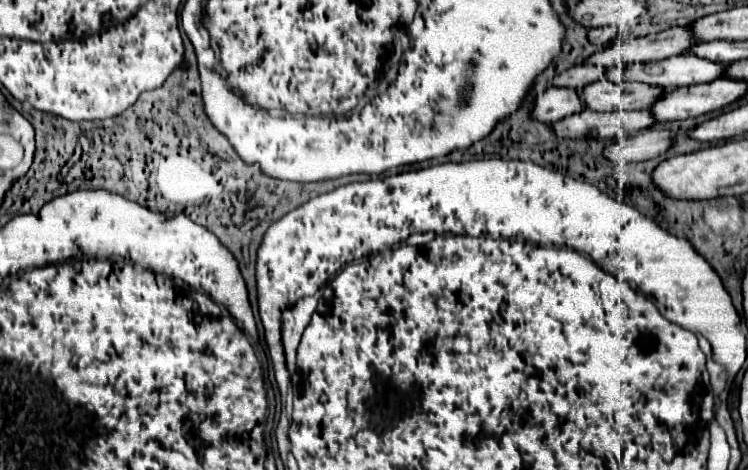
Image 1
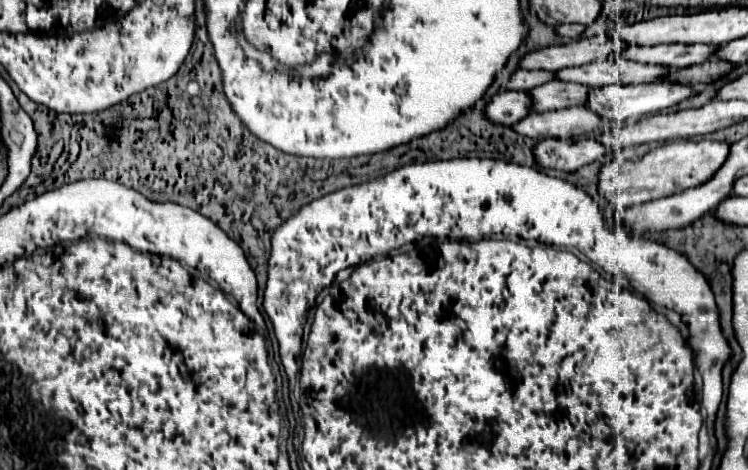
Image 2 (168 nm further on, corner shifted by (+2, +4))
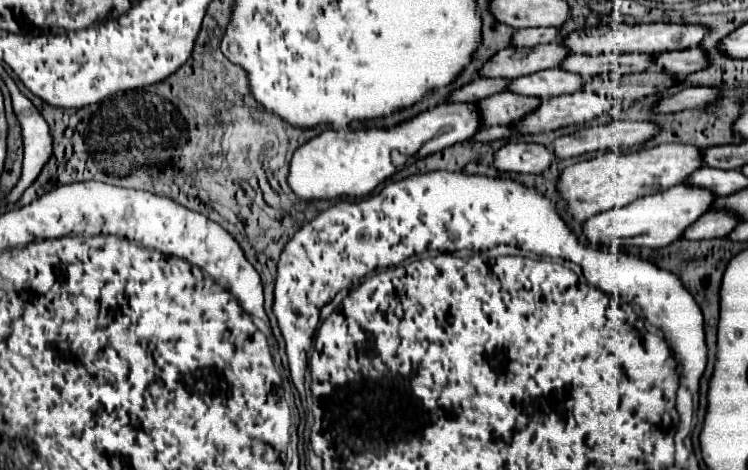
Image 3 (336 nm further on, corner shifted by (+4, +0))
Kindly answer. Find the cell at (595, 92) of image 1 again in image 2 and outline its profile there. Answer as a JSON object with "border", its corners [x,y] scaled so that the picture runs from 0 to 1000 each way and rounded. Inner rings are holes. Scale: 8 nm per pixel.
{"border":[[[741,170],[733,179],[725,179],[714,191],[709,191],[709,204],[714,213],[711,234],[714,238],[730,238],[730,234],[746,234],[746,230],[762,230],[762,226],[781,226],[789,209],[786,183],[770,179],[770,174],[751,174]]]}

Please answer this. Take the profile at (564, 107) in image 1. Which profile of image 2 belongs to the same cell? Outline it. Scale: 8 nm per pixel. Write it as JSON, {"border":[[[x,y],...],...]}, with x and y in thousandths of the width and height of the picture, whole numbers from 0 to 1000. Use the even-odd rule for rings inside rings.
{"border":[[[684,191],[671,196],[671,200],[663,200],[658,217],[650,226],[650,247],[658,260],[687,268],[711,238],[709,234],[711,221],[714,213],[709,209],[706,196],[698,196],[698,191],[695,196],[684,196]]]}

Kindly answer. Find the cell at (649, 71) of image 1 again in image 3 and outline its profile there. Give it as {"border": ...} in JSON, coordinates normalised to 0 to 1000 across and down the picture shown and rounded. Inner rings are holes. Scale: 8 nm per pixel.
{"border":[[[722,149],[709,162],[695,162],[684,170],[679,196],[698,200],[698,204],[717,204],[717,209],[735,209],[749,200],[773,196],[781,179],[781,166],[773,157],[762,157],[757,149]]]}

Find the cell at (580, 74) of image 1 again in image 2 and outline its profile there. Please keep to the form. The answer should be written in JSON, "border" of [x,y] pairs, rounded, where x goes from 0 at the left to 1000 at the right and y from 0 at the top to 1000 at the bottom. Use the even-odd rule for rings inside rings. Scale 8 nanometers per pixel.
{"border":[[[690,149],[679,179],[674,183],[676,191],[711,191],[717,183],[725,183],[730,174],[741,170],[741,153],[735,149]]]}

